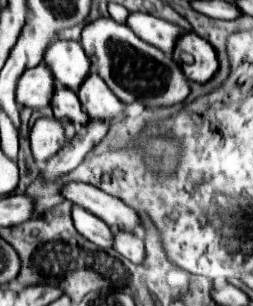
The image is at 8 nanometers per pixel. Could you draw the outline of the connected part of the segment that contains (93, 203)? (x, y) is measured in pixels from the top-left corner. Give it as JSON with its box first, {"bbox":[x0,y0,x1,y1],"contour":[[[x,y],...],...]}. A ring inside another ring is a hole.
{"bbox":[60,182,140,232],"contour":[[[68,182],[62,186],[60,194],[72,204],[78,204],[102,218],[110,228],[124,228],[128,232],[136,232],[140,226],[138,214],[130,206],[106,192],[100,192],[100,188],[92,184]]]}

